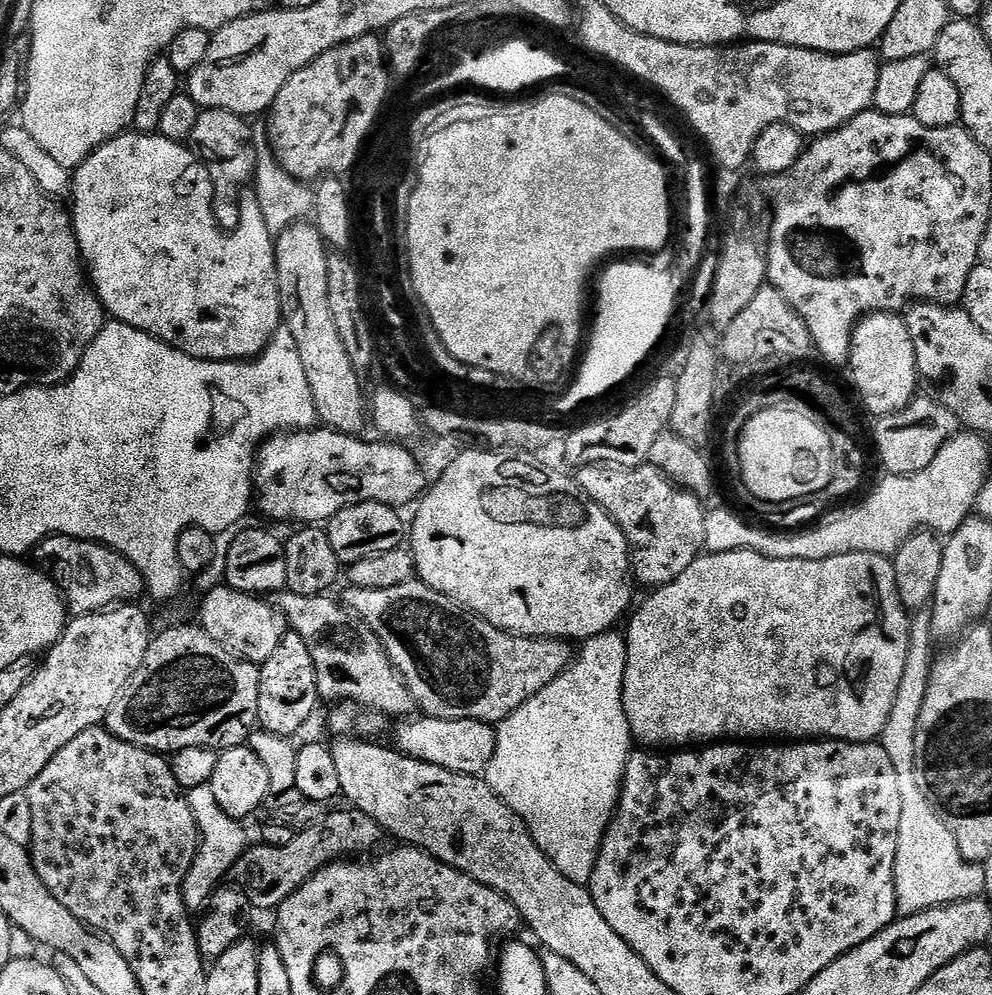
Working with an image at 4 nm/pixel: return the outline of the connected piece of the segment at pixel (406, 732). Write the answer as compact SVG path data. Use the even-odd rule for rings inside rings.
M421 715L417 718L404 718L396 728L395 747L406 756L413 756L416 760L425 760L434 766L442 766L442 770L450 770L467 776L480 776L488 769L490 758L494 758L496 745L496 728L491 724L484 724L481 720L443 720L433 716Z

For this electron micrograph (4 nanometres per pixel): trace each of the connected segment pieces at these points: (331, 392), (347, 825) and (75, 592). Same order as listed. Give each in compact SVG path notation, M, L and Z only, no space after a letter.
M301 222L292 224L274 240L274 275L280 287L280 311L283 323L294 334L294 342L298 342L298 358L302 358L302 370L306 370L306 382L310 382L310 394L314 398L316 415L321 425L334 432L344 432L348 436L363 433L366 424L366 392L360 385L361 373L350 362L350 354L346 354L346 346L342 346L342 338L334 326L334 318L330 315L330 298L326 290L326 274L330 252L315 223Z
M325 811L320 819L309 824L307 828L299 829L293 841L286 846L272 846L260 842L257 843L257 848L249 847L245 851L230 872L233 877L236 875L241 880L239 883L246 889L253 909L275 910L282 902L286 902L286 898L290 898L290 894L294 894L294 890L301 888L318 869L325 868L333 860L356 858L381 847L379 846L380 836L382 837L380 824L361 812L347 811Z
M50 536L48 537L48 539L42 541L42 543L39 544L38 553L39 552L41 560L39 560L39 563L46 566L47 571L50 573L52 579L56 581L56 586L60 589L63 595L67 611L71 613L72 616L89 616L91 612L105 611L113 607L113 605L115 605L117 602L139 601L139 596L141 595L143 597L145 595L146 589L144 586L144 579L142 578L142 574L138 574L138 570L135 568L135 566L133 566L132 563L127 560L125 556L123 556L122 554L118 554L116 552L116 549L108 548L104 544L98 544L95 540L79 540L78 538L74 538L73 536Z

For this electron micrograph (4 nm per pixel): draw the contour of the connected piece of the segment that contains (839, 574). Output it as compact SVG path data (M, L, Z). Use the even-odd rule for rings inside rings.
M747 550L701 554L674 578L674 582L664 584L648 595L652 596L641 602L640 609L638 604L627 621L628 657L622 690L628 725L633 737L644 743L641 745L652 750L680 750L709 742L764 742L767 736L781 736L779 739L784 742L812 742L817 738L844 740L847 744L879 741L890 718L890 710L894 710L894 698L898 698L902 670L906 670L910 619L909 609L898 598L894 566L888 556L851 552L821 560L775 560Z

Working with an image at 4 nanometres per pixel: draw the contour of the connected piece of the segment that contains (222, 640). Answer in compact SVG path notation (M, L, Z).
M229 586L221 587L212 588L205 594L200 604L199 627L210 634L214 642L229 648L240 659L251 660L257 666L263 664L270 654L274 654L274 650L278 650L278 642L282 642L290 630L288 619L271 599L239 592Z

